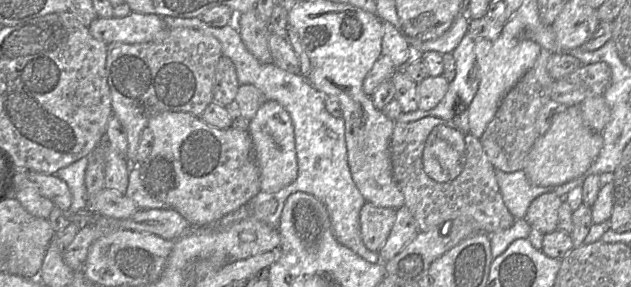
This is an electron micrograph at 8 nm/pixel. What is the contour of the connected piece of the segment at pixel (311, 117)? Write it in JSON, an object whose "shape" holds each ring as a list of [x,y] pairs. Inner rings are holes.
{"shape":[[[161,17],[168,28],[190,27],[216,37],[221,43],[222,54],[229,57],[235,65],[239,84],[254,85],[264,94],[266,100],[277,101],[286,109],[293,122],[298,164],[296,179],[275,193],[259,191],[247,204],[228,213],[212,225],[206,226],[227,228],[244,219],[255,219],[272,228],[277,228],[286,199],[292,193],[301,191],[313,195],[325,205],[331,219],[334,236],[339,243],[370,263],[381,262],[379,253],[367,249],[361,238],[359,215],[366,200],[351,177],[347,160],[344,119],[342,116],[334,117],[327,111],[324,103],[326,96],[302,75],[287,72],[273,62],[259,61],[243,43],[236,23],[214,27],[204,22],[201,17]],[[272,199],[276,200],[277,207],[273,213],[270,213],[261,205]]]}

